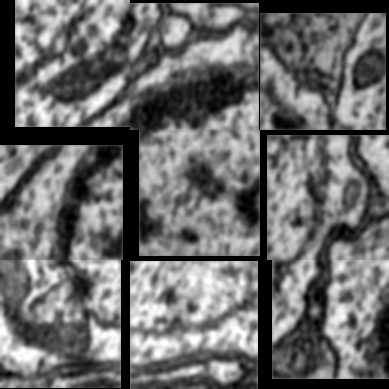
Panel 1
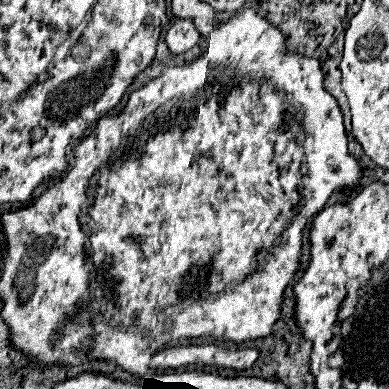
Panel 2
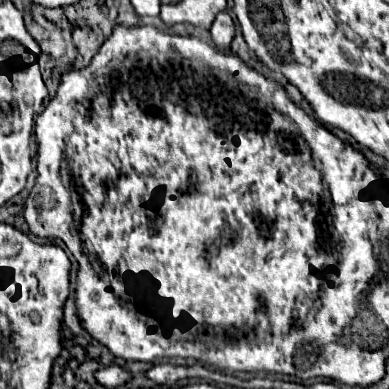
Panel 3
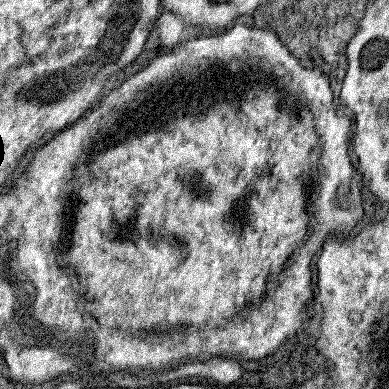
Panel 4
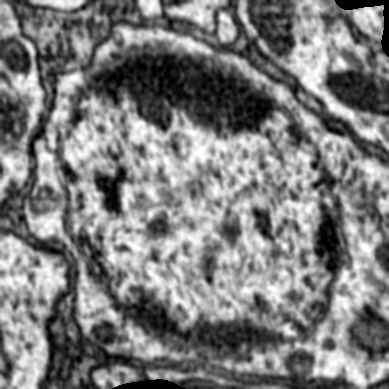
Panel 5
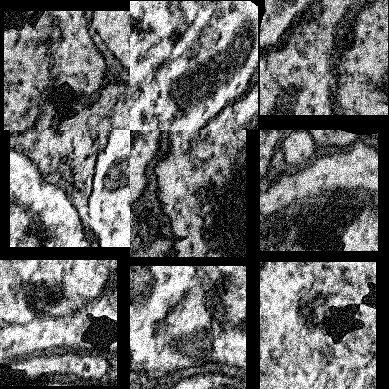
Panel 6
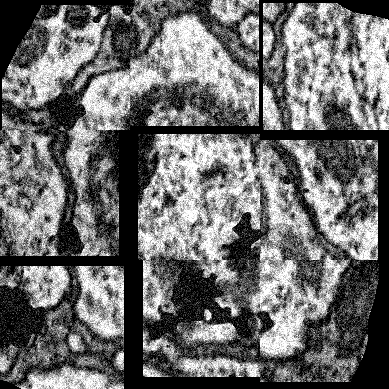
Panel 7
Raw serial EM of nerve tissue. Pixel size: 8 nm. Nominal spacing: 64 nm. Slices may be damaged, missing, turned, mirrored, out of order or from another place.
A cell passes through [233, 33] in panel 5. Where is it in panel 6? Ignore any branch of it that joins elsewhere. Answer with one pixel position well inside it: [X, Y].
[298, 148]

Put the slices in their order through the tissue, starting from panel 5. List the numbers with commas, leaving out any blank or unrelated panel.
5, 3, 4, 1, 6, 2, 7

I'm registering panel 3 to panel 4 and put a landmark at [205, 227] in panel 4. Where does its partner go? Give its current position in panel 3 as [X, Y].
[183, 227]

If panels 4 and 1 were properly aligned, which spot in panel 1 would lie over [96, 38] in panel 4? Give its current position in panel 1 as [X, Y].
[111, 35]

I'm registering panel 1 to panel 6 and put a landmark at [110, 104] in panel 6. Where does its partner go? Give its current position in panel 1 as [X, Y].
[373, 229]

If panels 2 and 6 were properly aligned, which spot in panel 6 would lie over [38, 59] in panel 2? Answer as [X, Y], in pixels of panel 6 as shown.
[168, 47]

